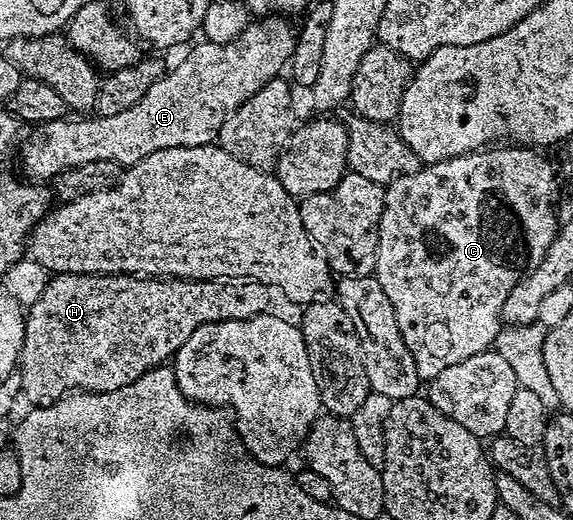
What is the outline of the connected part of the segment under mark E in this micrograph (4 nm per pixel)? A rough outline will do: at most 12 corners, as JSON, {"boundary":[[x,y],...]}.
{"boundary":[[282,17],[199,41],[132,109],[41,124],[23,163],[50,181],[214,143],[289,64]]}

